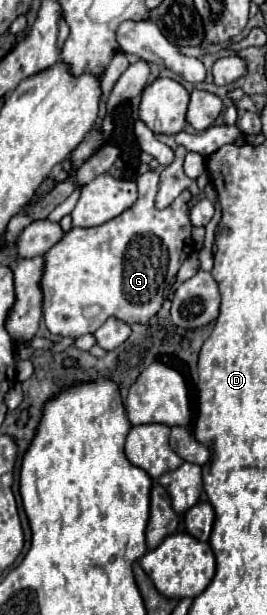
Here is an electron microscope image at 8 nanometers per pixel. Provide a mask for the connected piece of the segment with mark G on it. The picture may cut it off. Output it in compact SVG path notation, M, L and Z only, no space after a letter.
M149 170L149 172L141 174L141 176L137 178L137 186L139 186L139 198L137 198L137 202L135 202L129 210L125 210L121 216L117 216L117 218L113 218L113 220L109 220L109 222L105 222L105 224L101 224L101 226L95 226L95 228L71 228L71 230L45 254L45 274L43 274L43 278L41 278L41 288L43 288L43 320L45 320L45 326L47 326L47 330L49 330L51 334L55 334L55 336L71 336L71 338L83 336L83 334L93 334L93 332L95 332L99 326L103 326L103 322L107 322L109 318L117 318L117 320L121 320L121 322L125 322L125 324L129 324L129 326L133 326L133 324L147 324L147 322L161 310L161 306L163 306L163 302L165 302L163 288L165 288L165 286L171 286L171 284L175 282L175 276L177 276L177 272L179 272L183 260L195 250L195 248L193 248L193 238L191 238L191 222L189 222L189 216L187 216L187 212L189 212L189 202L191 202L191 192L189 192L189 190L181 192L167 208L159 210L159 208L155 208L155 196L157 196L157 192L159 192L159 174L157 174L155 170Z

